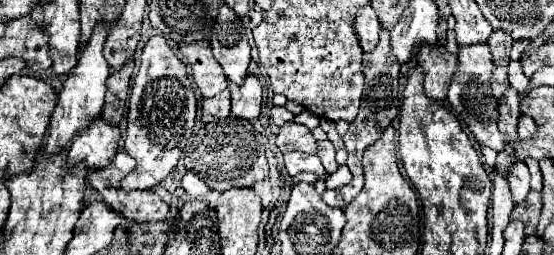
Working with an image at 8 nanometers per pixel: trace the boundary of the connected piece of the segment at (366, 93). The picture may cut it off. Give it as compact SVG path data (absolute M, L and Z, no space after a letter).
M381 29L379 33L379 43L375 47L375 51L371 53L363 53L363 75L365 75L365 89L363 89L363 99L361 99L361 109L359 115L355 117L355 121L349 125L347 135L343 137L345 141L345 149L349 153L347 159L347 167L353 173L353 181L345 187L336 190L325 190L321 193L323 201L327 205L337 205L337 207L345 207L349 203L349 199L353 199L357 195L357 191L361 191L363 187L363 167L361 167L361 155L363 151L375 143L385 127L391 125L391 121L397 117L399 107L401 107L401 99L399 99L399 65L391 55L391 47L389 47L389 31Z

